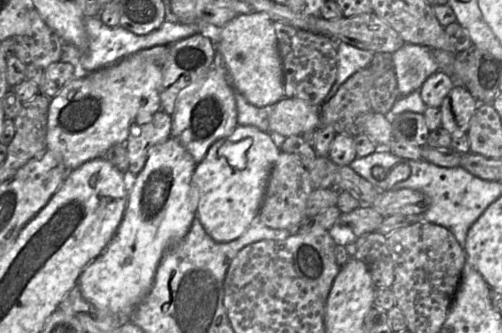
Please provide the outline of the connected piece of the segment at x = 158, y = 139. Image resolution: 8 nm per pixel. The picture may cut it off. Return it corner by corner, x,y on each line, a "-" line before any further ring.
162,110
155,113
148,123
132,124
125,142
128,172
137,175
144,168
152,148
172,137
171,134
172,116

